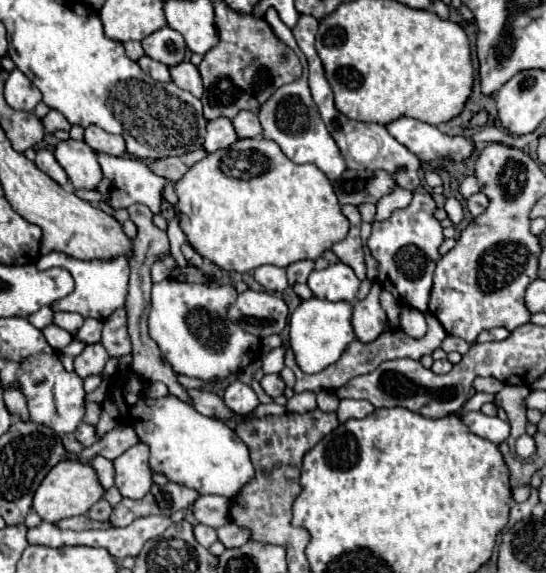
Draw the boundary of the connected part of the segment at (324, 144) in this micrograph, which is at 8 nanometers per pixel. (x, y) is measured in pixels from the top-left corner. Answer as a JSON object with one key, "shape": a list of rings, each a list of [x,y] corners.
{"shape":[[[304,70],[300,80],[292,82],[292,84],[286,84],[286,86],[280,86],[260,106],[258,120],[262,124],[262,136],[268,138],[268,140],[274,140],[280,146],[280,150],[292,162],[296,162],[296,164],[308,164],[310,162],[310,164],[318,166],[330,182],[336,180],[346,170],[346,164],[340,156],[340,150],[338,150],[336,142],[332,140],[332,136],[328,134],[324,122],[320,120],[318,108],[312,100],[312,94],[310,94],[310,88],[308,88],[308,70]]]}

